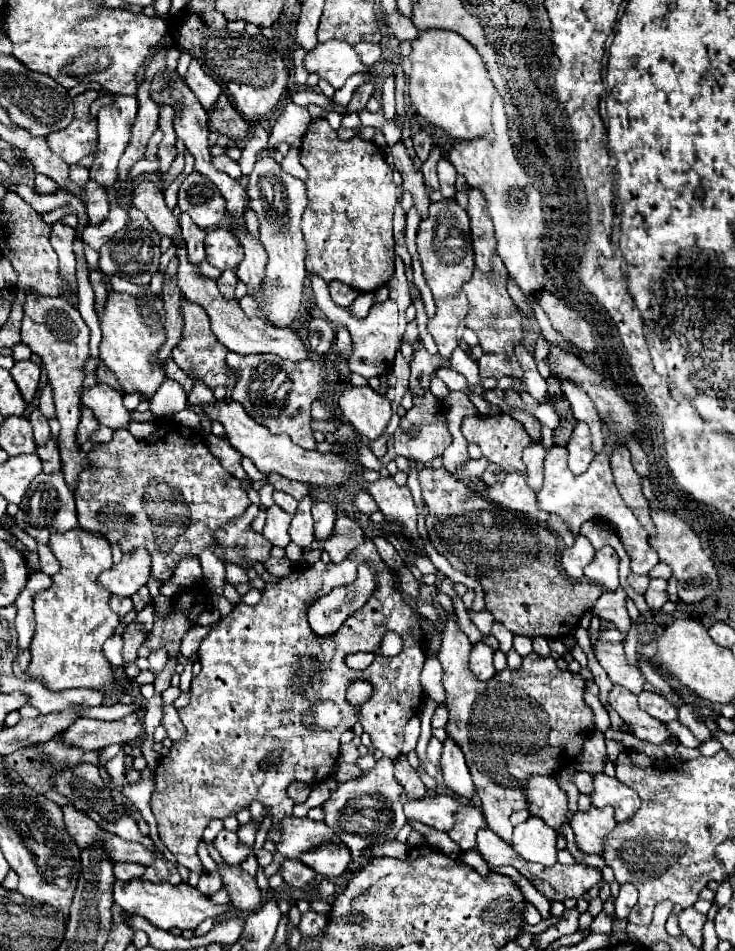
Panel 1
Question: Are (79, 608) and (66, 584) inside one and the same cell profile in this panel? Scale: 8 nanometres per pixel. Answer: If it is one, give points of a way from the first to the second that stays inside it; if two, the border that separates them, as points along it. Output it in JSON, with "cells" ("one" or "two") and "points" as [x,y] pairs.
{"cells":"one","points":[[76,601]]}

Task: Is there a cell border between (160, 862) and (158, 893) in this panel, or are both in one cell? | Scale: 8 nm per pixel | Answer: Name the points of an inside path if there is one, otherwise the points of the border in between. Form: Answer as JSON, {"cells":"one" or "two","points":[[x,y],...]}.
{"cells":"two","points":[[141,878],[145,882],[152,882],[155,884],[166,882],[172,885],[177,885],[182,882]]}

